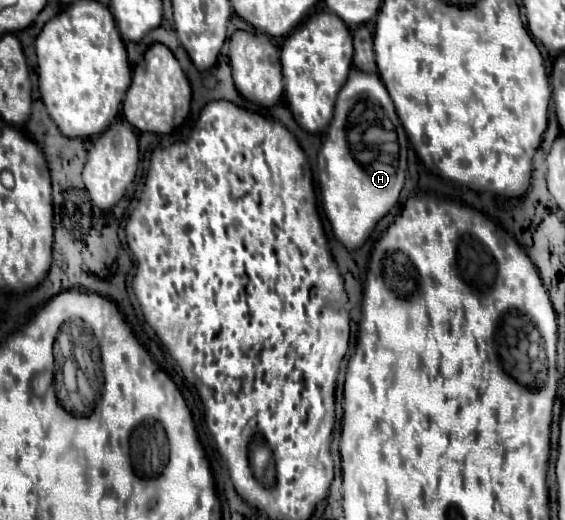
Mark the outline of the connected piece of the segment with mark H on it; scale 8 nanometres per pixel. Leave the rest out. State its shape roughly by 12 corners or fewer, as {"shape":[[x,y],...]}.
{"shape":[[353,69],[317,157],[347,249],[397,205],[407,133],[379,75]]}

